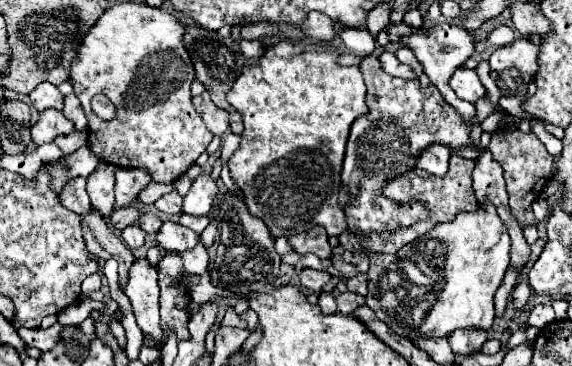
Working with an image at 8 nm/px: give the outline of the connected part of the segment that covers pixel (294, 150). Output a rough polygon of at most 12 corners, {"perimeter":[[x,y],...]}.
{"perimeter":[[281,40],[227,102],[229,158],[273,236],[345,232],[359,66]]}

